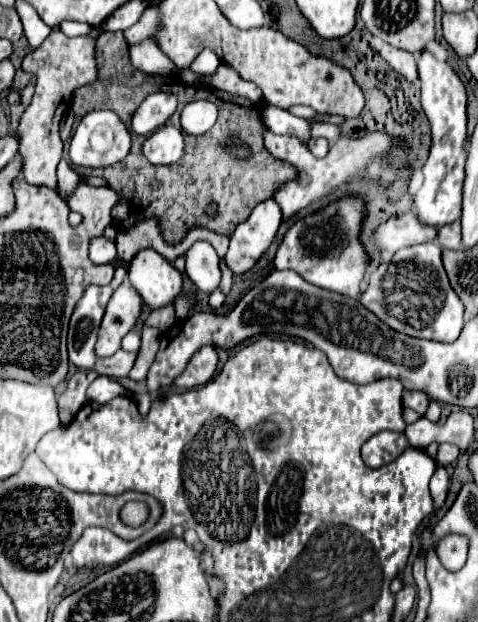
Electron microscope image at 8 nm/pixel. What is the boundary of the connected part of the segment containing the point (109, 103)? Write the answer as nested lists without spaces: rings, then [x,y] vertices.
[[[102,32],[100,38],[96,40],[96,68],[98,68],[98,78],[92,84],[86,84],[82,88],[74,90],[72,96],[72,108],[76,112],[76,124],[84,116],[84,112],[96,110],[96,108],[108,108],[116,112],[124,124],[130,128],[130,118],[134,110],[140,106],[140,102],[150,94],[156,92],[164,86],[162,76],[148,76],[140,70],[136,70],[130,62],[128,56],[128,44],[122,36],[122,32]]]

